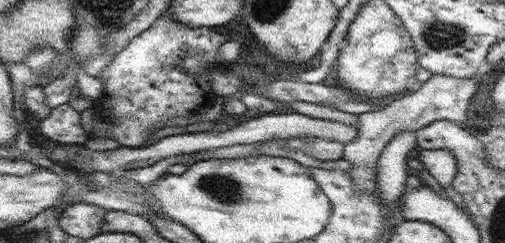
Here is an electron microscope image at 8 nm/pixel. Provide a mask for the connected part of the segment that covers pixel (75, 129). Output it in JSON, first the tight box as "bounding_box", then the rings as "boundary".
{"bounding_box":[40,103,89,145],"boundary":[[[68,103],[52,108],[40,125],[41,132],[47,139],[51,138],[61,144],[83,145],[89,139],[88,134],[83,130],[81,112],[75,111]]]}

